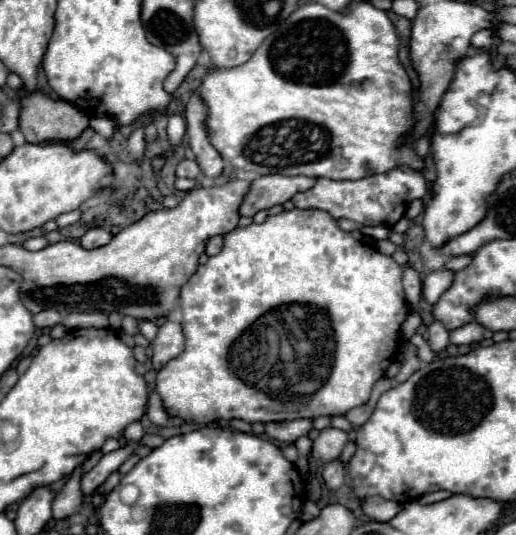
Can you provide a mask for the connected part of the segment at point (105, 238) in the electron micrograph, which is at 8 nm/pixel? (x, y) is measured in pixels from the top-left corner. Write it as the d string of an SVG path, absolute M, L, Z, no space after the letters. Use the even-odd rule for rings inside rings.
M90 228L90 230L80 238L80 244L82 244L82 248L92 250L92 248L106 246L110 240L112 240L110 230L106 230L106 228Z

